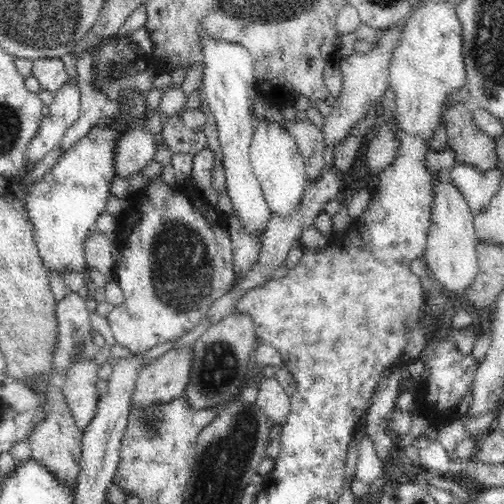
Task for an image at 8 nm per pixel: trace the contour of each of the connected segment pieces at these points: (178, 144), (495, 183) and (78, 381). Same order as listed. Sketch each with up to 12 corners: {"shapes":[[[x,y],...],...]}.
{"shapes":[[[181,116],[166,117],[161,128],[174,153],[195,155],[207,146]],[[455,162],[449,177],[472,212],[498,192],[502,166]],[[74,362],[61,392],[83,434],[99,400],[99,366]]]}

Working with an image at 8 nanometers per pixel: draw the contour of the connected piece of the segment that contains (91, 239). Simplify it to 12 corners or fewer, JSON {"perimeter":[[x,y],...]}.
{"perimeter":[[98,231],[85,240],[85,262],[109,280],[115,270],[112,242]]}

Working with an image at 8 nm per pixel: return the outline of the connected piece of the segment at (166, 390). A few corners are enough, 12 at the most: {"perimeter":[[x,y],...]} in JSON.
{"perimeter":[[192,345],[142,367],[131,409],[185,395]]}

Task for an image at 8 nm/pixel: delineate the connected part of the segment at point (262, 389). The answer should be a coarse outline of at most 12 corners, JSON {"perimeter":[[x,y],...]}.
{"perimeter":[[275,377],[261,378],[256,404],[266,418],[284,424],[291,399]]}

